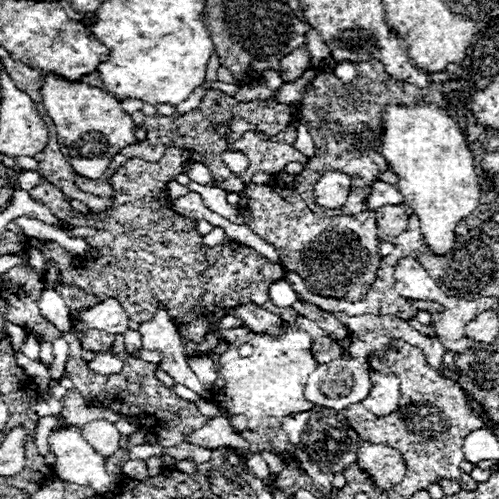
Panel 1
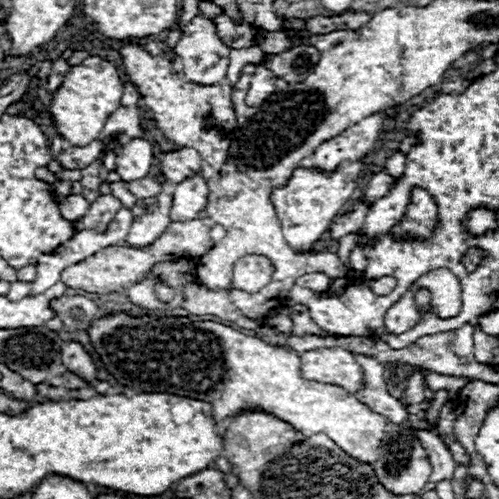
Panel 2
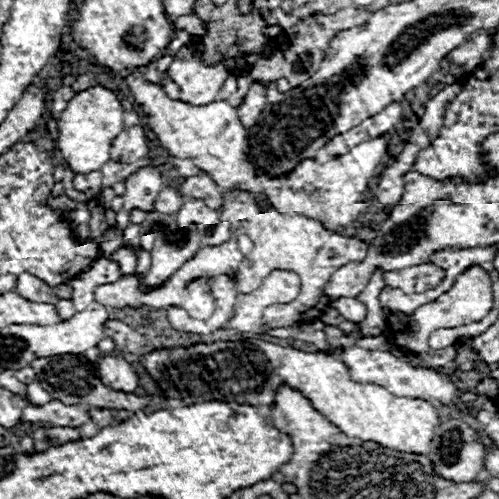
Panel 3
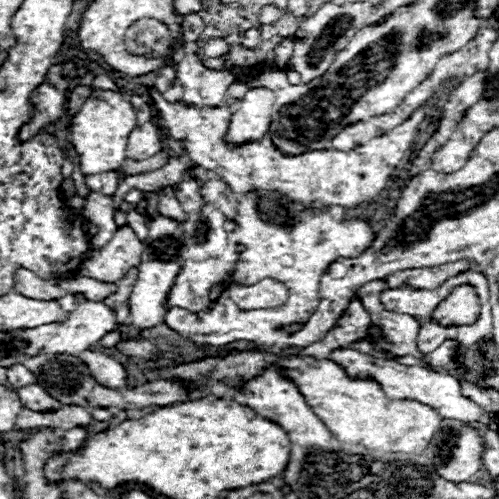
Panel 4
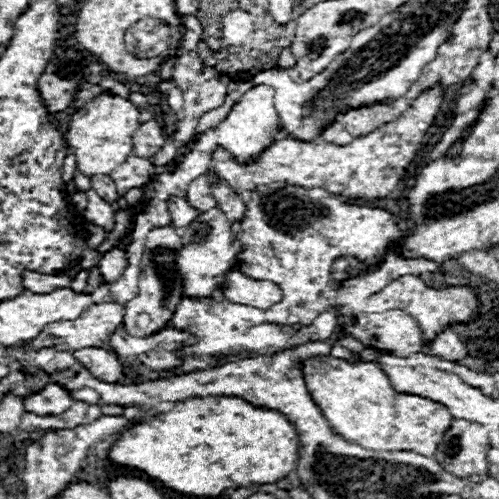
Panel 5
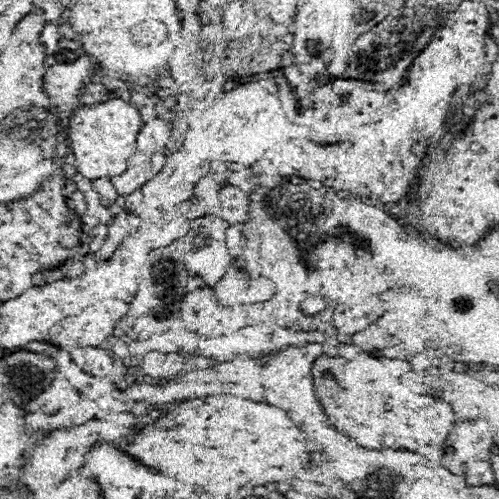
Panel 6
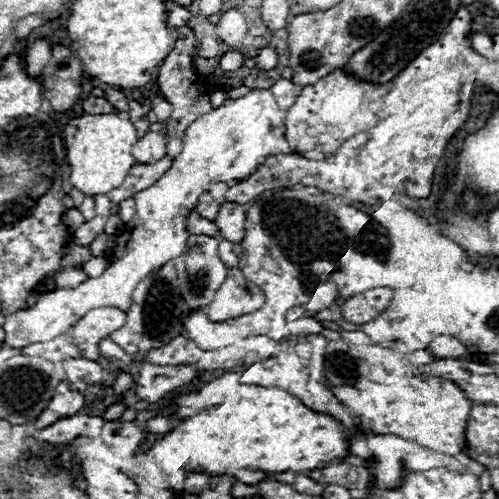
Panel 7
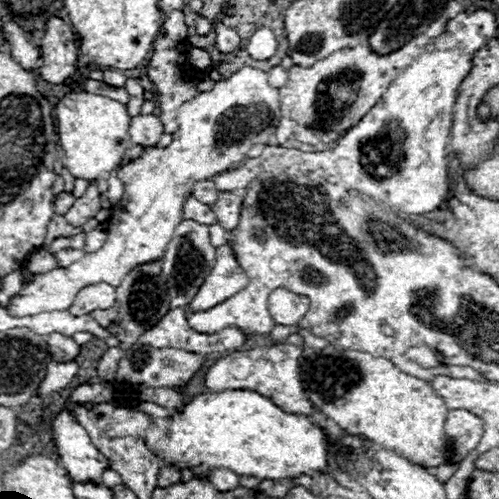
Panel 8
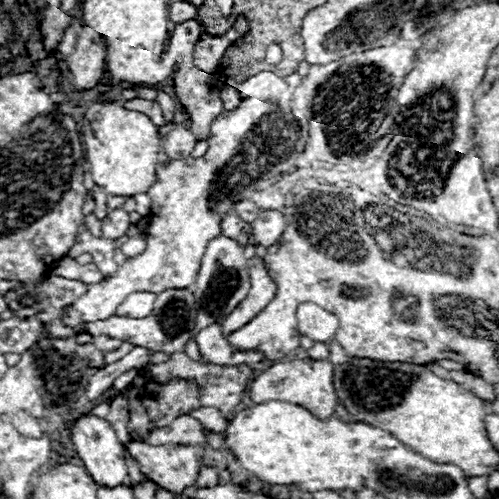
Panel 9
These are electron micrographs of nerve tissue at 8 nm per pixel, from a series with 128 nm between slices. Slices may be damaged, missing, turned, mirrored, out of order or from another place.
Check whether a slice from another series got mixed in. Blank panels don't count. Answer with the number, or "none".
1

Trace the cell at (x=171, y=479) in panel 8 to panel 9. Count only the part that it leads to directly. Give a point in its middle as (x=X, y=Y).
(x=208, y=477)

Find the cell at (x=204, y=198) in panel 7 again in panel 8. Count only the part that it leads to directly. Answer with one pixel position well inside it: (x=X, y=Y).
(x=205, y=191)

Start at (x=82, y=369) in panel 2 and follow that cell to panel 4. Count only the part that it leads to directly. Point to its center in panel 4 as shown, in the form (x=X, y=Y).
(x=104, y=369)

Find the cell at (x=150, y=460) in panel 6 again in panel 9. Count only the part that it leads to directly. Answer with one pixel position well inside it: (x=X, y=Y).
(x=278, y=443)

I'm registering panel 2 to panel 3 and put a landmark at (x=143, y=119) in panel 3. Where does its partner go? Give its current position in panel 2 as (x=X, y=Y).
(x=143, y=99)

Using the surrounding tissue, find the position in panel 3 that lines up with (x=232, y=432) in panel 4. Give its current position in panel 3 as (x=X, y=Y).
(x=243, y=429)

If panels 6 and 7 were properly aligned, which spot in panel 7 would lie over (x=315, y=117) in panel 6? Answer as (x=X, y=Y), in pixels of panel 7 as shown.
(x=308, y=128)

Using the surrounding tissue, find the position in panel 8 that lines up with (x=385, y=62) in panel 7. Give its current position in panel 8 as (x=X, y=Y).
(x=378, y=49)

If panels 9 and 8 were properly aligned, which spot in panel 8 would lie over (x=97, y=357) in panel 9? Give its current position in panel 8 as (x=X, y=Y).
(x=67, y=343)

